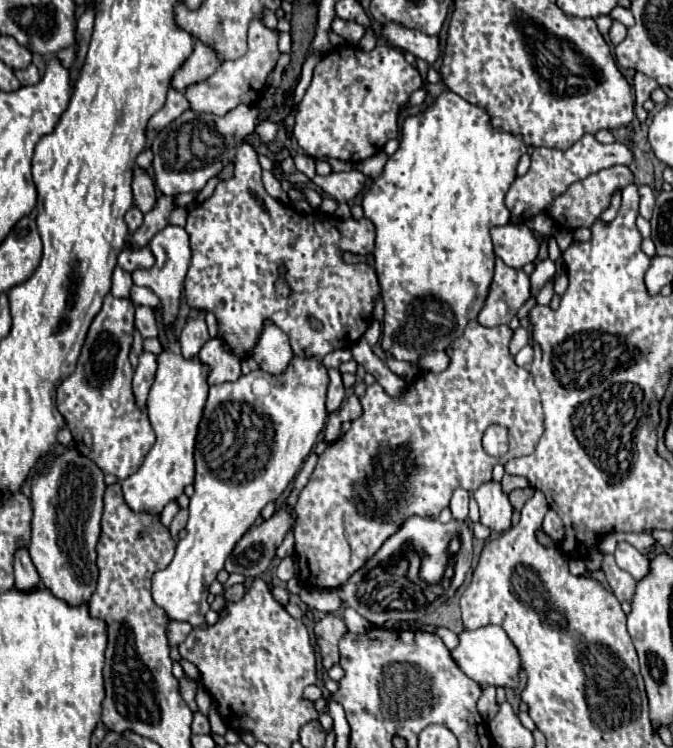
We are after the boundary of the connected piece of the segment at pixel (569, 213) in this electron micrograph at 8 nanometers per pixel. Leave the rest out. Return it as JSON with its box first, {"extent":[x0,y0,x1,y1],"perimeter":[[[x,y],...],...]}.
{"extent":[549,165,633,231],"perimeter":[[[621,165],[609,167],[605,171],[599,171],[597,175],[589,175],[589,179],[569,185],[569,189],[563,195],[553,199],[553,203],[549,205],[549,215],[559,227],[565,225],[573,231],[579,227],[591,227],[601,217],[601,213],[611,205],[611,197],[615,189],[623,189],[631,183],[633,183],[633,173],[629,167],[621,167]]]}

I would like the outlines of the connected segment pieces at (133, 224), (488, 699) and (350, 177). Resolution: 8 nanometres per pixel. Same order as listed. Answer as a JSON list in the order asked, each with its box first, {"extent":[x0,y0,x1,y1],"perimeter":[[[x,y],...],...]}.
[{"extent":[125,207,143,231],"perimeter":[[[131,207],[125,215],[125,221],[129,225],[129,231],[137,231],[137,227],[141,227],[141,223],[143,223],[143,213],[137,207]]]},{"extent":[477,687,499,721],"perimeter":[[[485,687],[479,701],[477,701],[477,711],[485,717],[485,721],[491,721],[495,717],[495,713],[499,711],[499,705],[495,701],[495,689],[493,687]]]},{"extent":[315,169,365,203],"perimeter":[[[357,169],[349,173],[329,173],[329,175],[315,175],[315,185],[321,187],[329,197],[339,203],[353,199],[365,185],[365,175]]]}]

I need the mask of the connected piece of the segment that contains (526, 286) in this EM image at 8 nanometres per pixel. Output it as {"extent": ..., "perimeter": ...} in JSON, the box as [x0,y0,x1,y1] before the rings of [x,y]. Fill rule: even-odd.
{"extent":[477,257,531,327],"perimeter":[[[497,257],[489,295],[483,309],[477,315],[477,323],[483,327],[497,327],[509,323],[529,297],[531,297],[529,275],[523,269],[507,267]]]}

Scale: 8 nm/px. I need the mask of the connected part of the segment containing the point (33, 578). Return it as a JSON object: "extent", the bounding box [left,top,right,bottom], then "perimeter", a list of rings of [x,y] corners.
{"extent":[15,547,39,587],"perimeter":[[[19,547],[15,551],[15,587],[33,587],[33,583],[39,583],[39,573],[27,547]]]}

